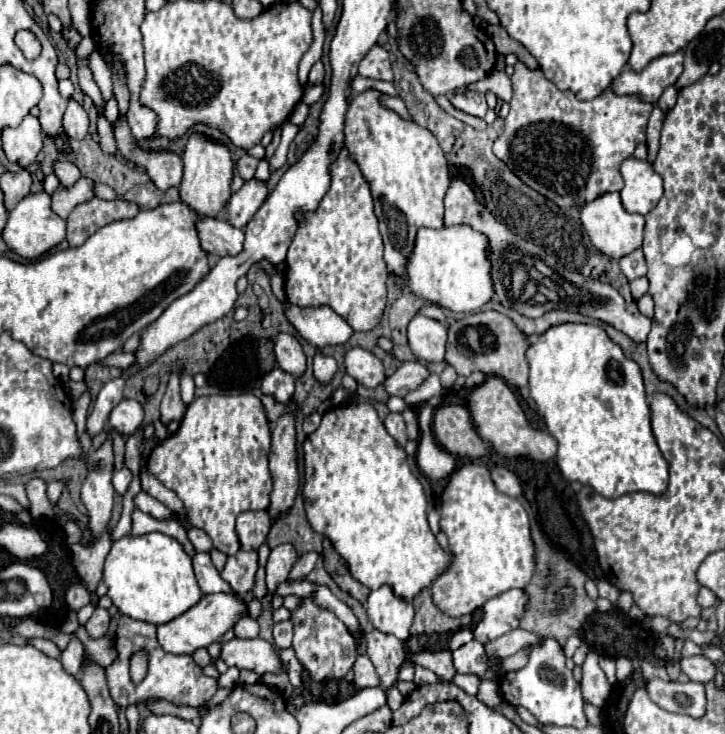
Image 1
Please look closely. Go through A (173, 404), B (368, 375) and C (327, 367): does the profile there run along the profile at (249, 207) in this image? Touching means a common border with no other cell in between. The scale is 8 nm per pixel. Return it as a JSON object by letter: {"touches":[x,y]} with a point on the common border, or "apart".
{"A":"apart","B":"apart","C":"apart"}

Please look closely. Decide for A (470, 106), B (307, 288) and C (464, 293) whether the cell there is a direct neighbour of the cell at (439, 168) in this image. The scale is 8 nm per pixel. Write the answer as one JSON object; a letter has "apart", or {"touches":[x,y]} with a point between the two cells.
{"A":"apart","B":{"touches":[373,205]},"C":{"touches":[412,249]}}

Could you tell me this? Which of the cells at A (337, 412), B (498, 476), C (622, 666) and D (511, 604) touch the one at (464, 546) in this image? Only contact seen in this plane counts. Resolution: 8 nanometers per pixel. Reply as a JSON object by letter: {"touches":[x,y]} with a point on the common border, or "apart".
{"A":{"touches":[447,570]},"B":{"touches":[497,488]},"C":"apart","D":{"touches":[501,593]}}

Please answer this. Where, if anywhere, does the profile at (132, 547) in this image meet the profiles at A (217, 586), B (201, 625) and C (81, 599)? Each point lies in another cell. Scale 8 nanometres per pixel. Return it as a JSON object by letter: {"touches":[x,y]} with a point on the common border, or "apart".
{"A":{"touches":[195,576]},"B":{"touches":[182,613]},"C":"apart"}

